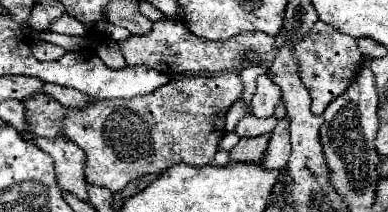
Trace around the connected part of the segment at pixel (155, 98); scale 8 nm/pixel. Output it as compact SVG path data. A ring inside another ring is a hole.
M224 72L212 76L182 76L172 78L158 90L130 98L130 100L98 100L84 110L68 108L64 120L64 136L78 144L86 152L86 180L88 184L108 188L112 194L120 192L128 182L144 174L160 174L178 162L192 166L204 166L214 160L218 142L224 138L224 116L226 110L242 98L244 84L238 72Z

